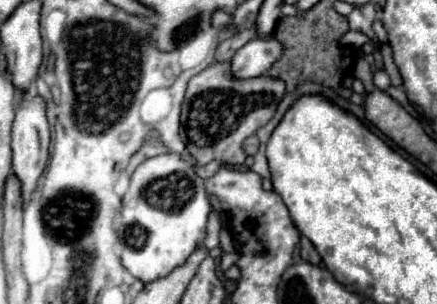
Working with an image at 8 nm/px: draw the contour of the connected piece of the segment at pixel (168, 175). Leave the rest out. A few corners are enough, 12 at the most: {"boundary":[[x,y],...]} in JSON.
{"boundary":[[164,153],[132,173],[114,229],[142,283],[204,241],[204,179]]}

